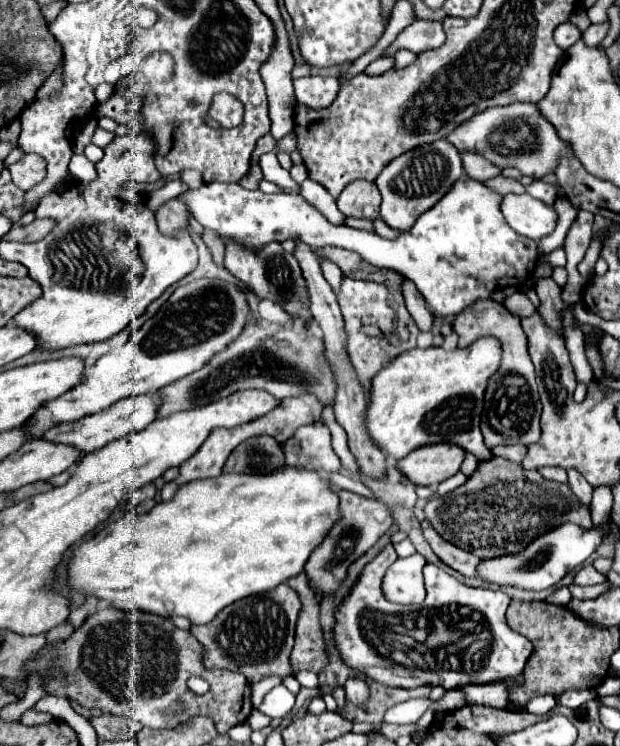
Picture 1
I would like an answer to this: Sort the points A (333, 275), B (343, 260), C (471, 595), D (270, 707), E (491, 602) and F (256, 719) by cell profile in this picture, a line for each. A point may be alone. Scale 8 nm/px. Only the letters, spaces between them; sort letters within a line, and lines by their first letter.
A
B
C E
D
F

